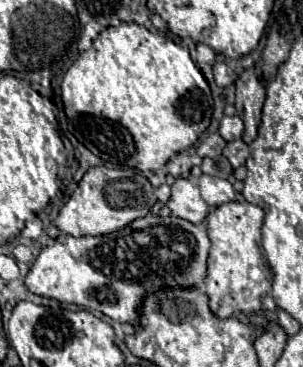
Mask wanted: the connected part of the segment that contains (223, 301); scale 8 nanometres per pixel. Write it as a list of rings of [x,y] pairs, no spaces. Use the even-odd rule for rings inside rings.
[[[238,201],[214,207],[206,219],[212,247],[208,255],[208,271],[202,289],[210,297],[210,307],[218,317],[258,311],[262,299],[270,293],[273,275],[260,247],[262,219],[264,211],[258,205]]]

